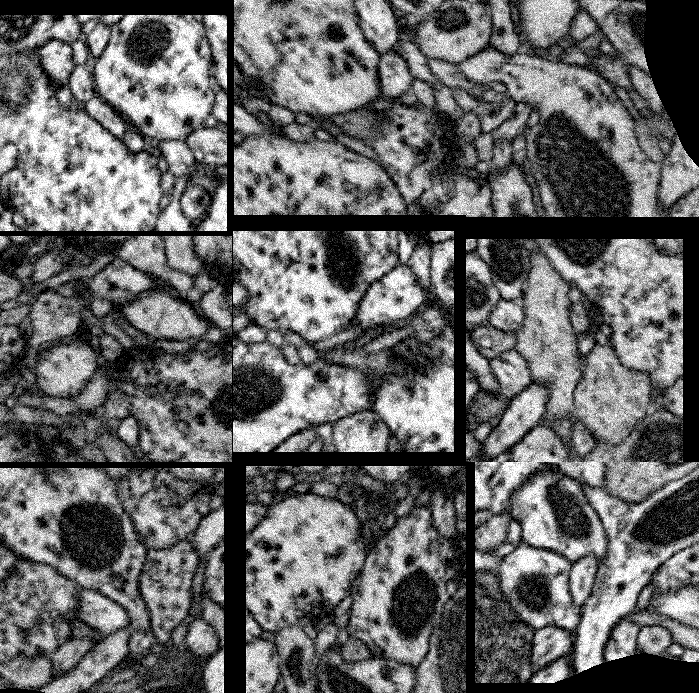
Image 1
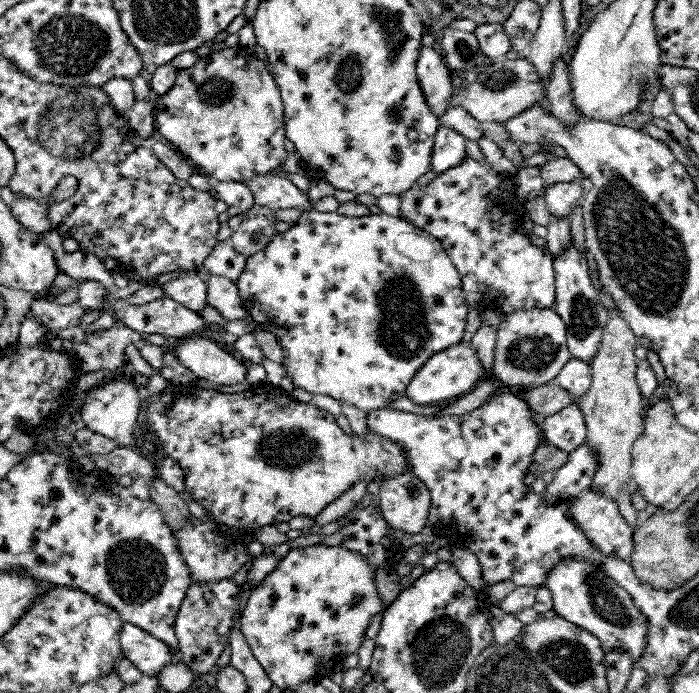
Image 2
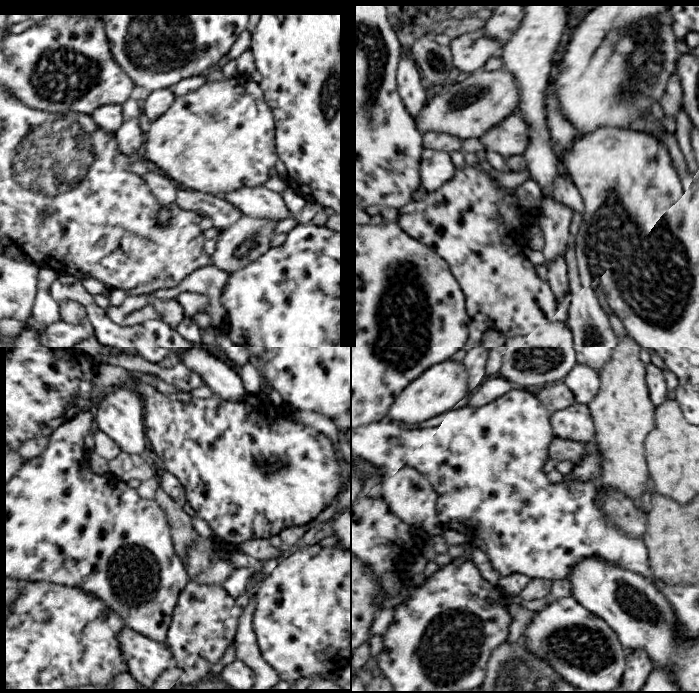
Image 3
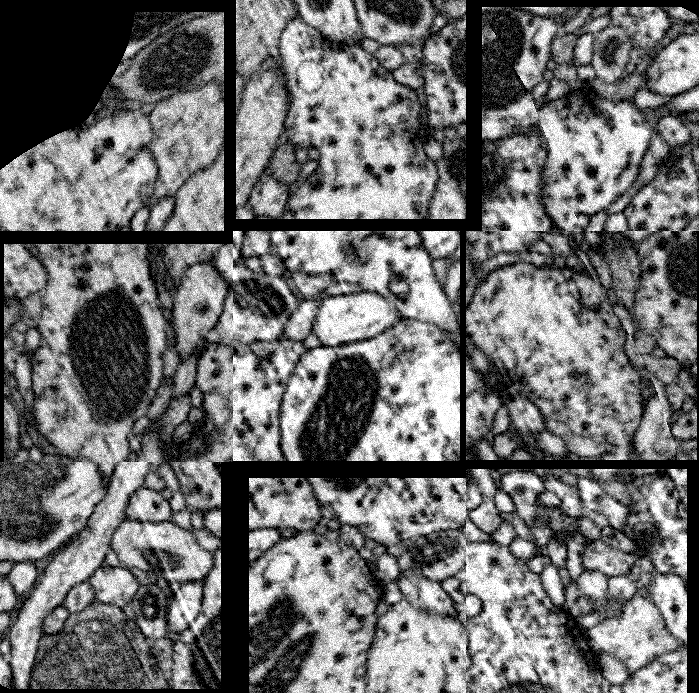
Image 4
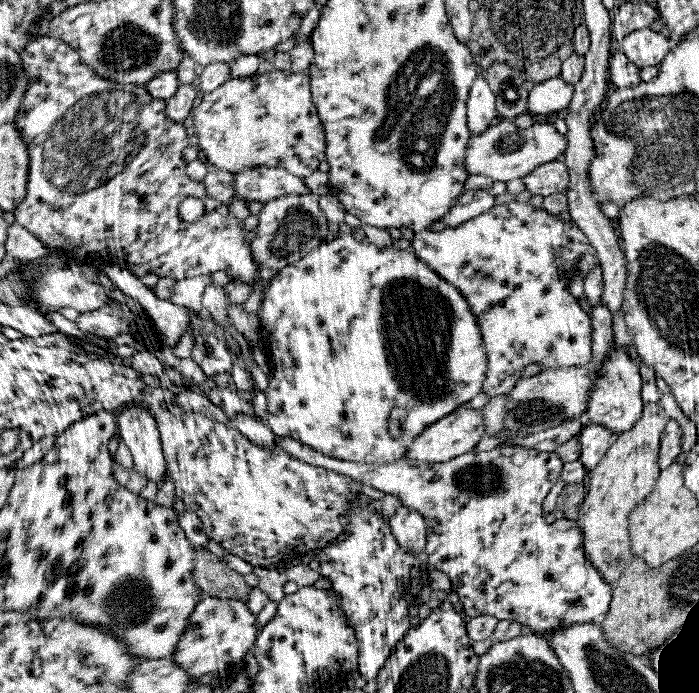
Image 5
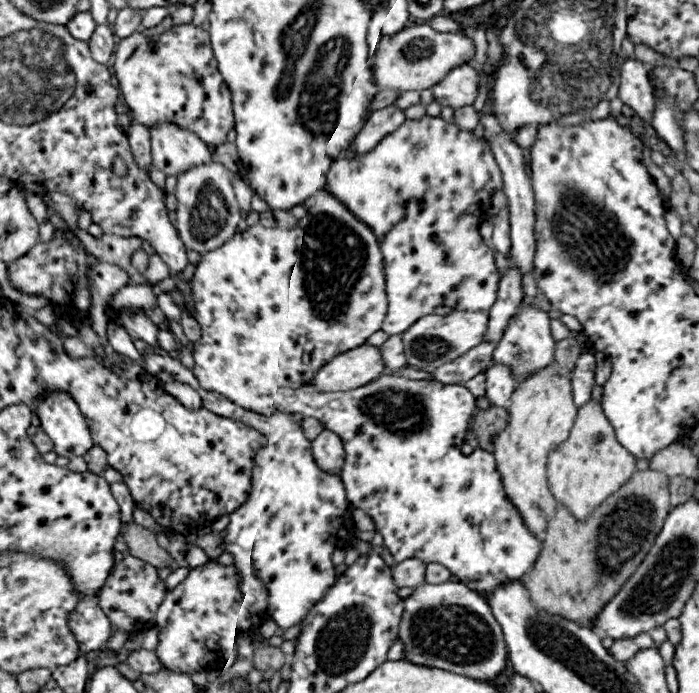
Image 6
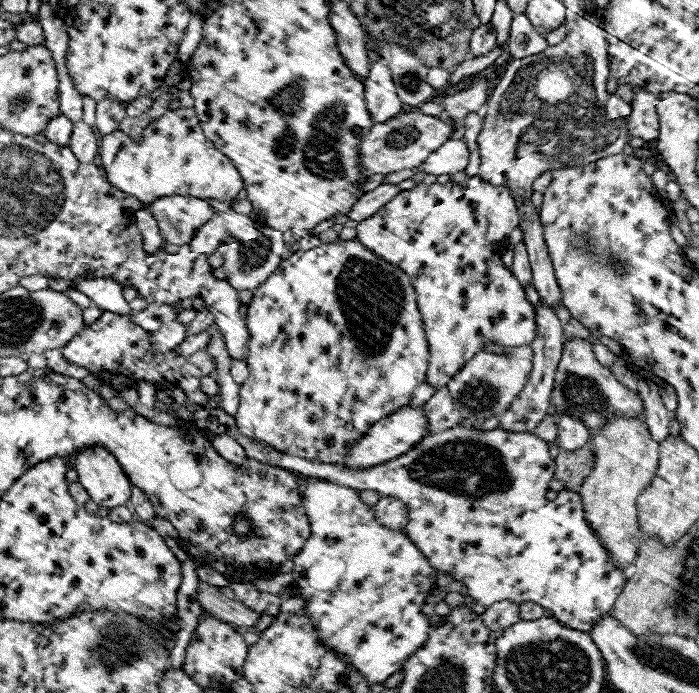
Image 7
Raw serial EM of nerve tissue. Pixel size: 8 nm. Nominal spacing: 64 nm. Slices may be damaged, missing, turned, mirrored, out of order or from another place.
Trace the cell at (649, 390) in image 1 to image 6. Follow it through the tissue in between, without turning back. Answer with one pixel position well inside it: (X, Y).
(591, 464)

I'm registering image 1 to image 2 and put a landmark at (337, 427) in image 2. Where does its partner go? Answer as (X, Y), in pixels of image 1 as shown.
(287, 366)

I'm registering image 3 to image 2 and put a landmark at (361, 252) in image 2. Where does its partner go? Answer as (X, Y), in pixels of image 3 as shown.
(367, 263)

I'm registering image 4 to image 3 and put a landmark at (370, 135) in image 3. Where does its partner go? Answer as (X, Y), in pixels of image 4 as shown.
(286, 604)

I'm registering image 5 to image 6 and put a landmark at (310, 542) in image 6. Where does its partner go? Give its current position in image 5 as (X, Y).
(390, 599)

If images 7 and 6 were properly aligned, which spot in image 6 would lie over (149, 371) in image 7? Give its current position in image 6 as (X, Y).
(104, 310)

